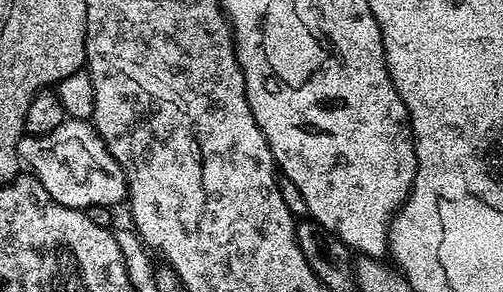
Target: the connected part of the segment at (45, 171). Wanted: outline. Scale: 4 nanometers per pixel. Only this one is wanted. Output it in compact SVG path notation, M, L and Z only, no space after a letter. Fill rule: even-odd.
M66 118L65 123L59 125L59 129L46 135L24 134L17 146L17 154L22 164L41 182L43 189L47 189L47 193L51 193L51 197L55 201L59 201L59 205L78 209L95 207L113 209L116 208L116 203L124 204L126 202L129 190L123 169L119 165L119 161L115 161L115 157L111 157L103 137L99 137L92 122Z

